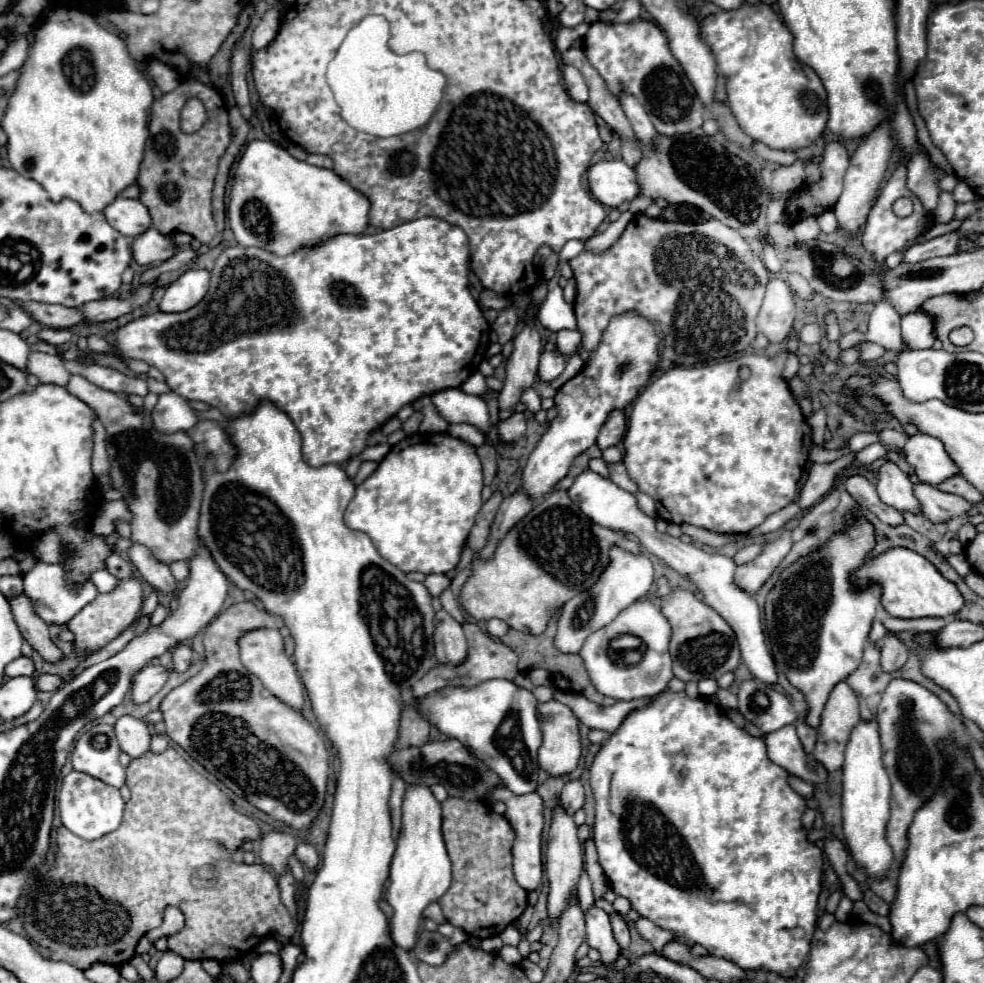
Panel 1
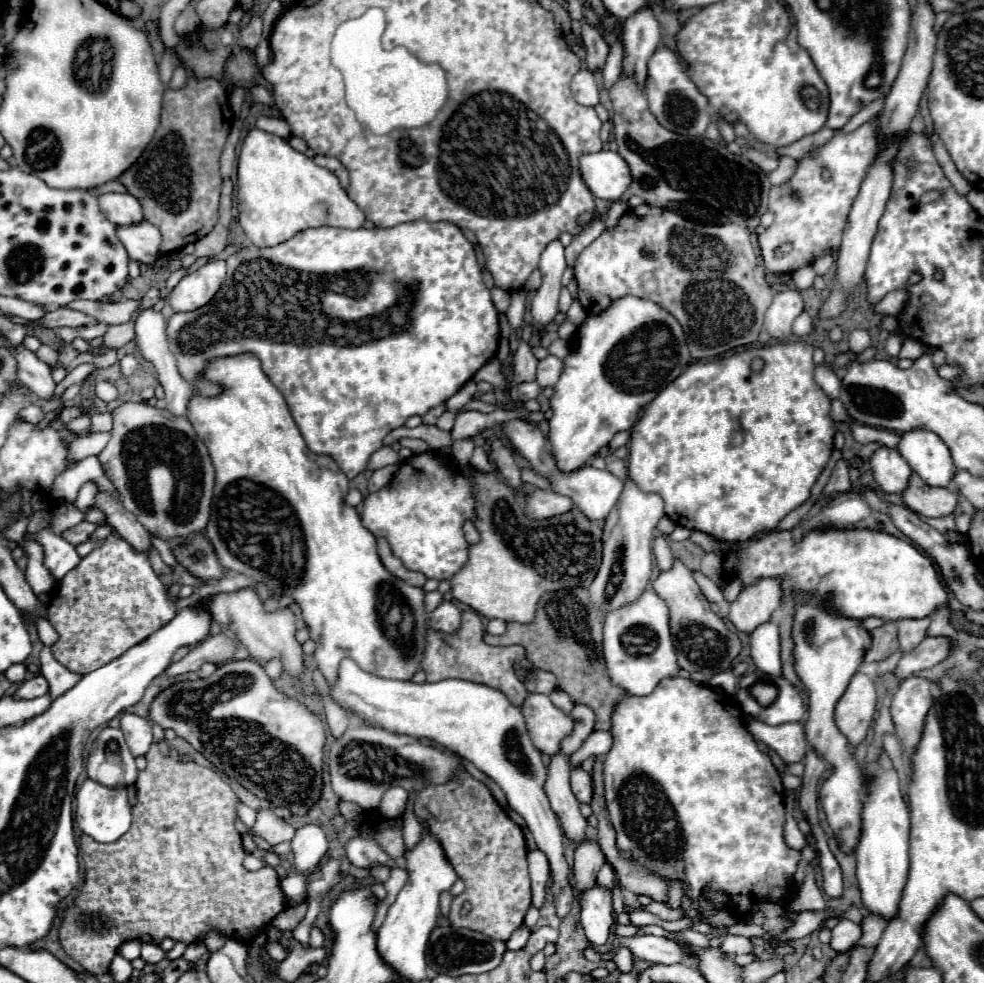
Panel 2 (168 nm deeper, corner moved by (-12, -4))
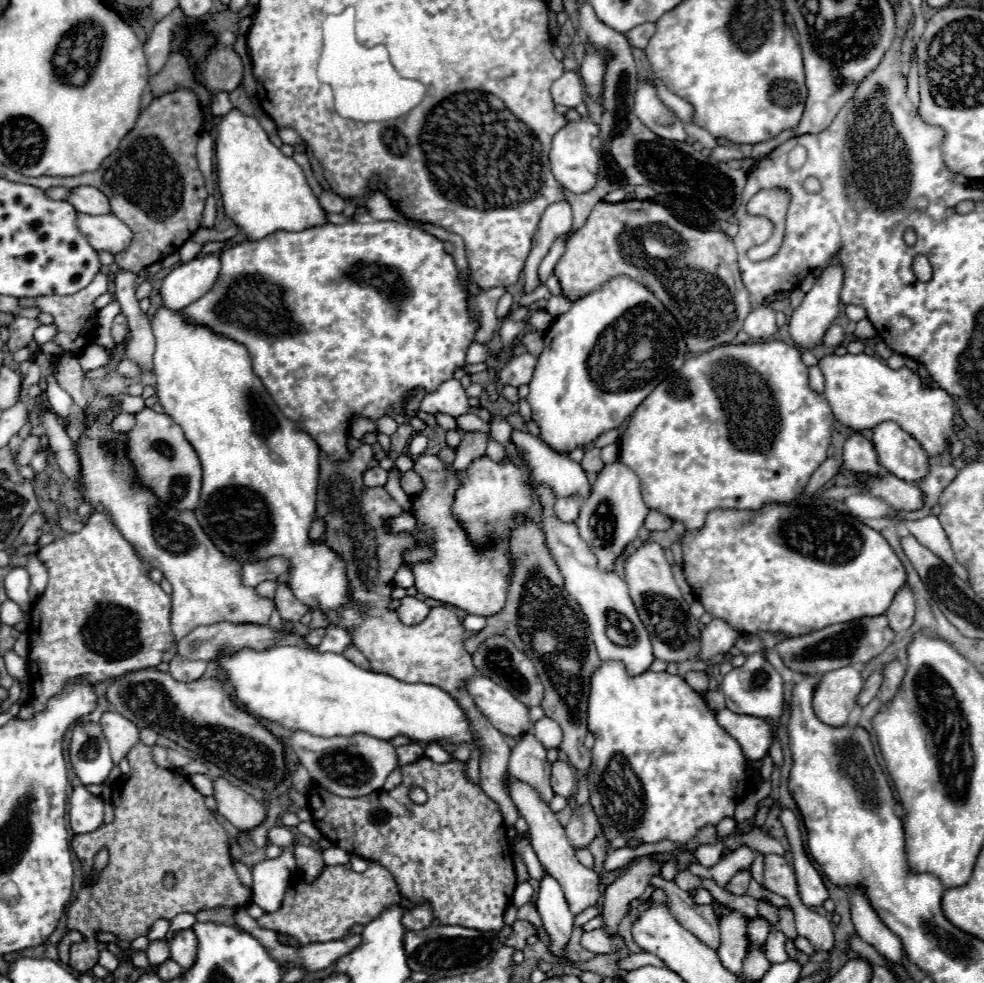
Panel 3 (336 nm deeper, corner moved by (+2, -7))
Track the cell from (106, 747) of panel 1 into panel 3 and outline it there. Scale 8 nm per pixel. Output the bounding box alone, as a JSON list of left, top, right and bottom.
[70,723,112,785]

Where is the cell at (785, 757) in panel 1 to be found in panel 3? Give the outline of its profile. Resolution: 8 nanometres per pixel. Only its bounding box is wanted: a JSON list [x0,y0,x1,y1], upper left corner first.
[716,709,772,759]

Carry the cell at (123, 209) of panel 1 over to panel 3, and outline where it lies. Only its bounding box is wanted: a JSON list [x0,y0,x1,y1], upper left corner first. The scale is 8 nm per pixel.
[66,187,110,215]

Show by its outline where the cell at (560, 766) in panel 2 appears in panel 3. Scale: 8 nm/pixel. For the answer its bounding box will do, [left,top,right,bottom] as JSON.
[508,731,554,801]

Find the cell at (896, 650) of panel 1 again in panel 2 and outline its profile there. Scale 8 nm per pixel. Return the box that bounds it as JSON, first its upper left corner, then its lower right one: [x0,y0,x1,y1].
[898,618,930,654]

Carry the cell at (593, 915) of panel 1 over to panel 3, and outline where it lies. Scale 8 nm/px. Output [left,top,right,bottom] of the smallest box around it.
[506,779,600,915]

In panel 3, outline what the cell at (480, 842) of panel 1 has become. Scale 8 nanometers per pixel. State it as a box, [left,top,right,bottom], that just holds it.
[308,757,516,931]

